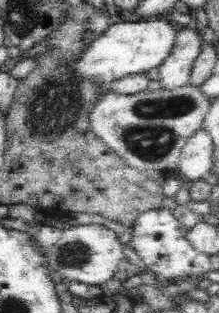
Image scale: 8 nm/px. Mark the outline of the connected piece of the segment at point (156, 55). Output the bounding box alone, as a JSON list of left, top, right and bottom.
[75,20,177,85]

